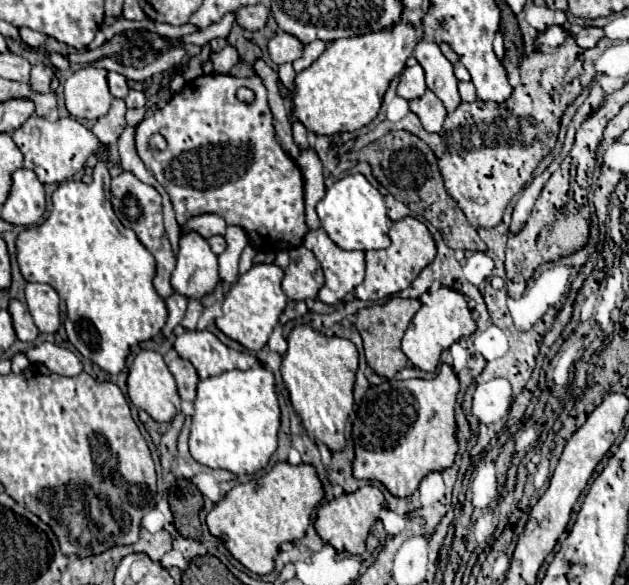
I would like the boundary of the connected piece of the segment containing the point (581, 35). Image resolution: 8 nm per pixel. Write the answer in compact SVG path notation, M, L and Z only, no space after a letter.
M578 28L576 32L574 32L574 40L576 40L576 44L580 46L580 48L594 48L596 46L596 42L600 40L604 36L604 32L602 32L602 28Z

